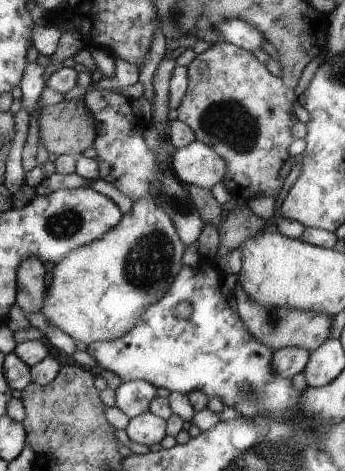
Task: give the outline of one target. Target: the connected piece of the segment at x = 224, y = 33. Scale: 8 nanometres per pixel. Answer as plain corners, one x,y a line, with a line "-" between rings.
228,19
214,26
227,43
237,45
238,48
250,51
251,53
267,40
251,24
240,19

